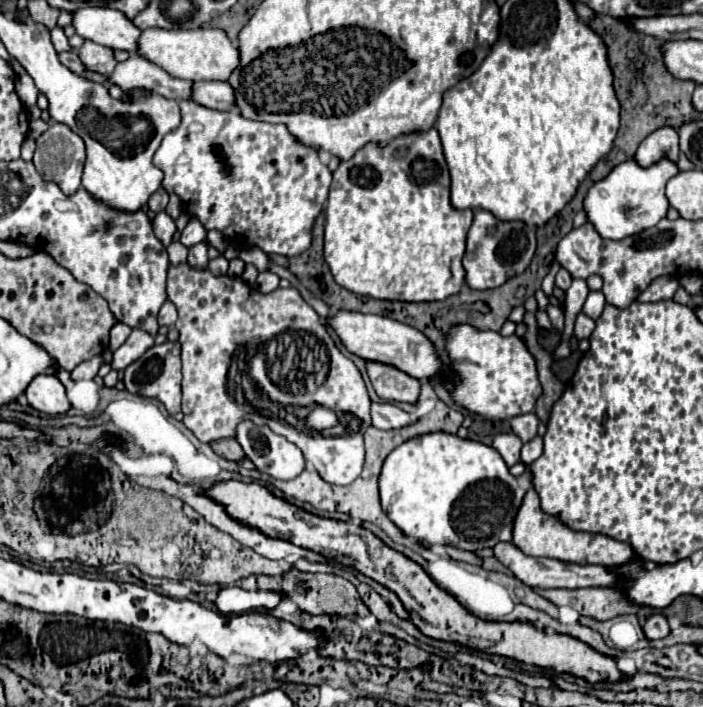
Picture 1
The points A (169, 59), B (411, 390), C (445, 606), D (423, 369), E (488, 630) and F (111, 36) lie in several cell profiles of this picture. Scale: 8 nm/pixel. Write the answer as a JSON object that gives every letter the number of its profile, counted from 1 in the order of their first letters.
{"A":1,"B":2,"C":3,"D":4,"E":3,"F":5}

